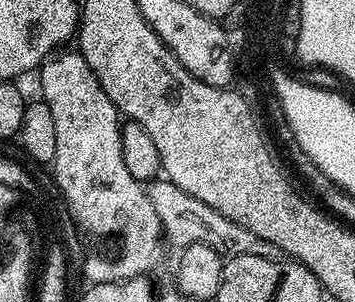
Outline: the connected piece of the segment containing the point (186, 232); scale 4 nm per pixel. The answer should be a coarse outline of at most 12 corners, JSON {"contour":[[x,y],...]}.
{"contour":[[170,181],[151,183],[169,247],[280,258],[270,240]]}

